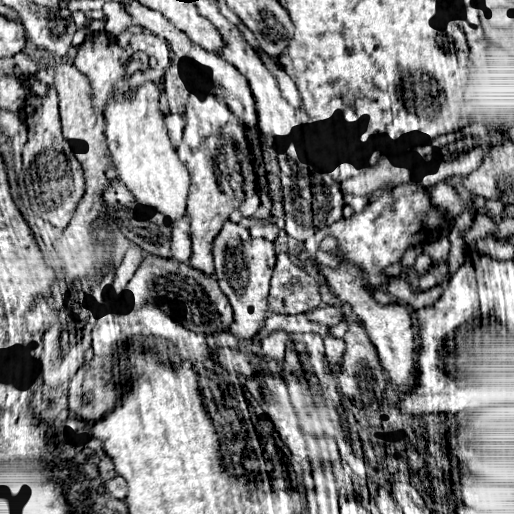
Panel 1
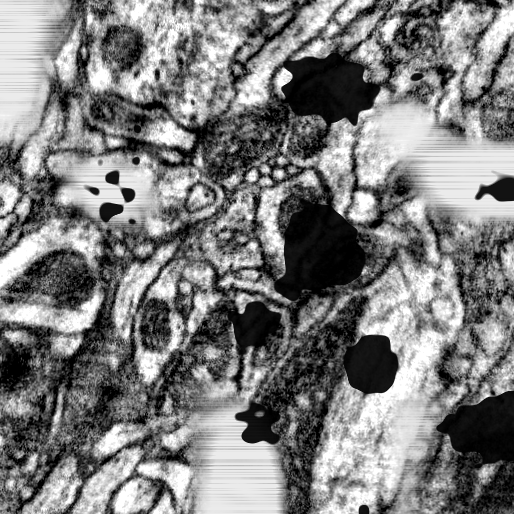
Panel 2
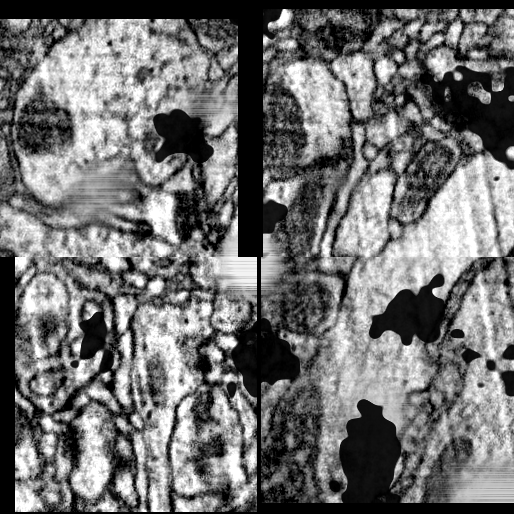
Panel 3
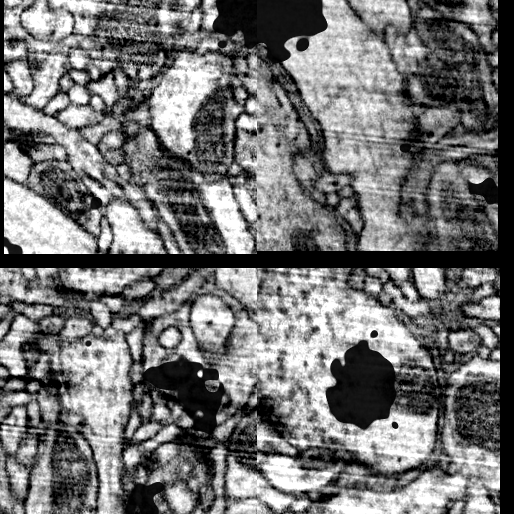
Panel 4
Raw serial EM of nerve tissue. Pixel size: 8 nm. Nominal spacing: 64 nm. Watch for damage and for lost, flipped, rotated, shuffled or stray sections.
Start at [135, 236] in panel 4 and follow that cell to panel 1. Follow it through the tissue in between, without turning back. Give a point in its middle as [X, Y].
[139, 138]

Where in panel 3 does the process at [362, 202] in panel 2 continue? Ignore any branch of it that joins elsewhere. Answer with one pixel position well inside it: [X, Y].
[337, 260]

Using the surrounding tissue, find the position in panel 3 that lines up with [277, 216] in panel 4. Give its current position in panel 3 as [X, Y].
[477, 429]

